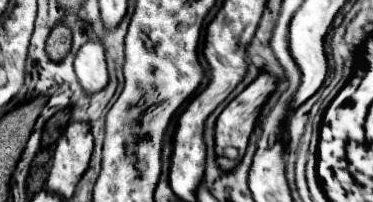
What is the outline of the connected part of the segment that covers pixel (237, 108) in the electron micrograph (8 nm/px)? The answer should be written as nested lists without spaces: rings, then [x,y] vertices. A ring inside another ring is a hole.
[[[261,72],[259,78],[255,82],[251,82],[237,98],[233,98],[227,104],[227,108],[219,114],[217,124],[215,124],[215,152],[217,152],[217,164],[221,170],[231,172],[241,162],[245,148],[247,148],[249,134],[253,132],[253,126],[255,126],[255,120],[261,112],[261,106],[265,104],[269,94],[275,90],[275,82],[277,80],[273,76],[269,76],[267,72]]]

